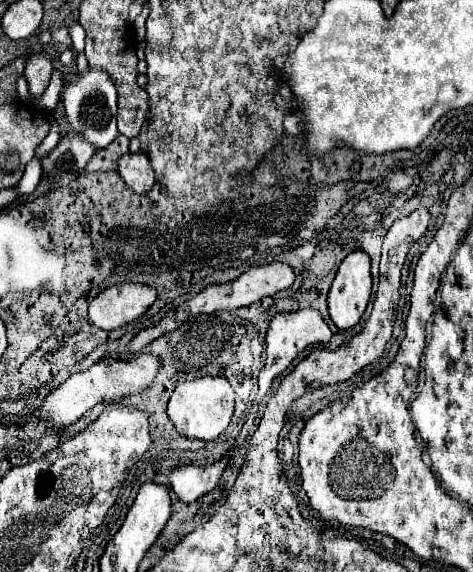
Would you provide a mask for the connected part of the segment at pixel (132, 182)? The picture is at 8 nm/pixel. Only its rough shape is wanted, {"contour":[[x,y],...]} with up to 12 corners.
{"contour":[[123,154],[117,172],[135,194],[155,184],[147,154]]}

